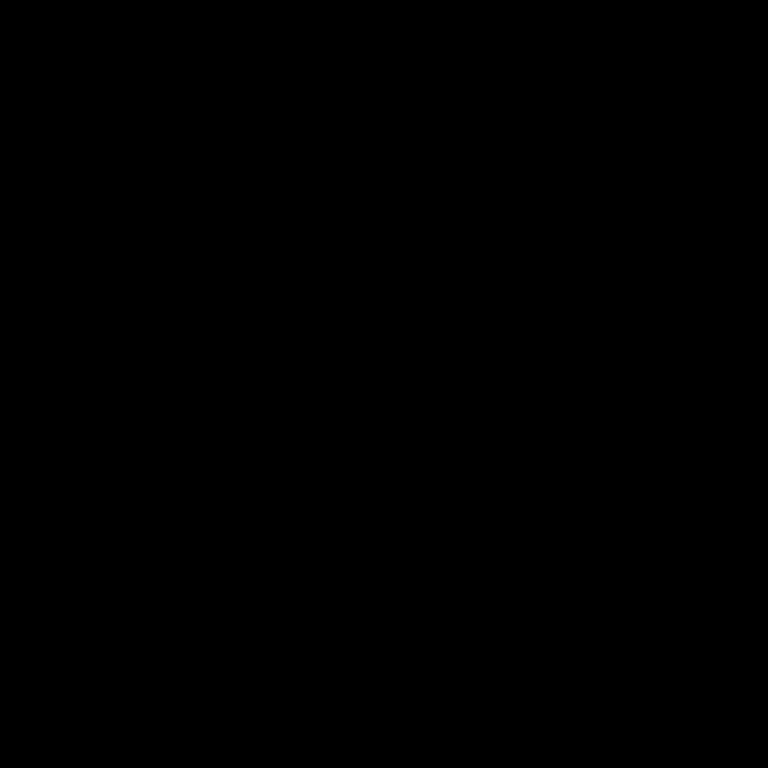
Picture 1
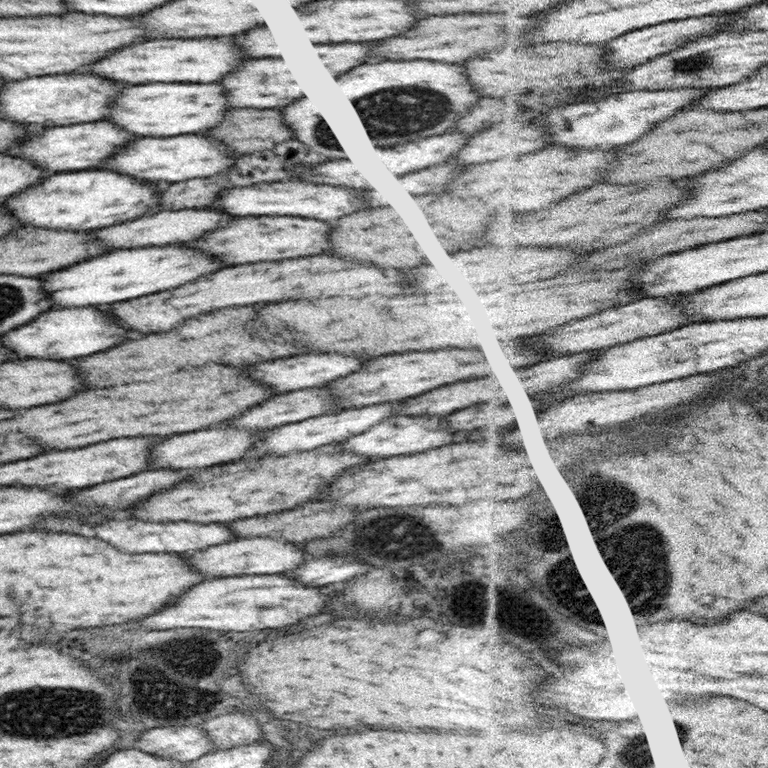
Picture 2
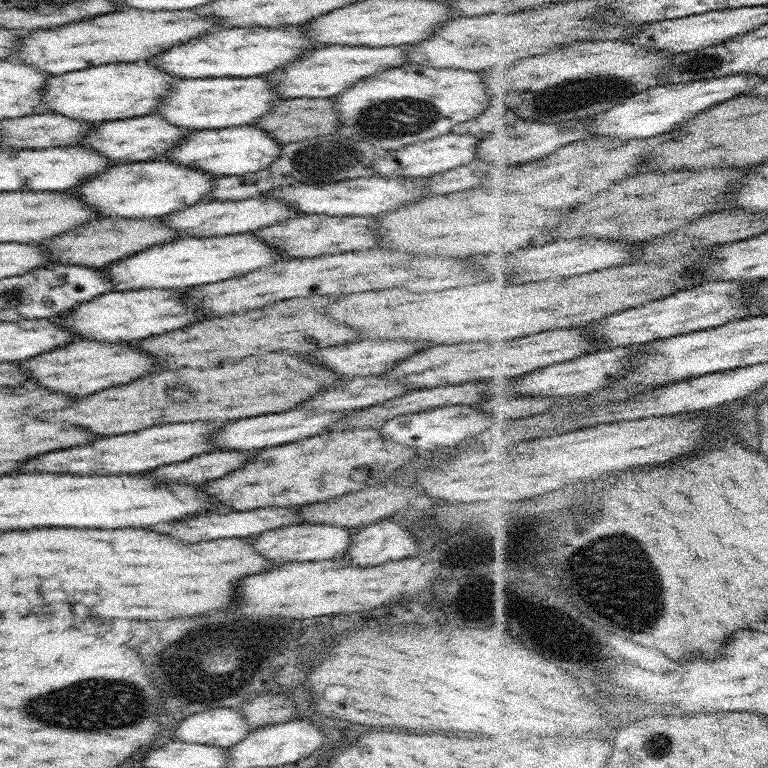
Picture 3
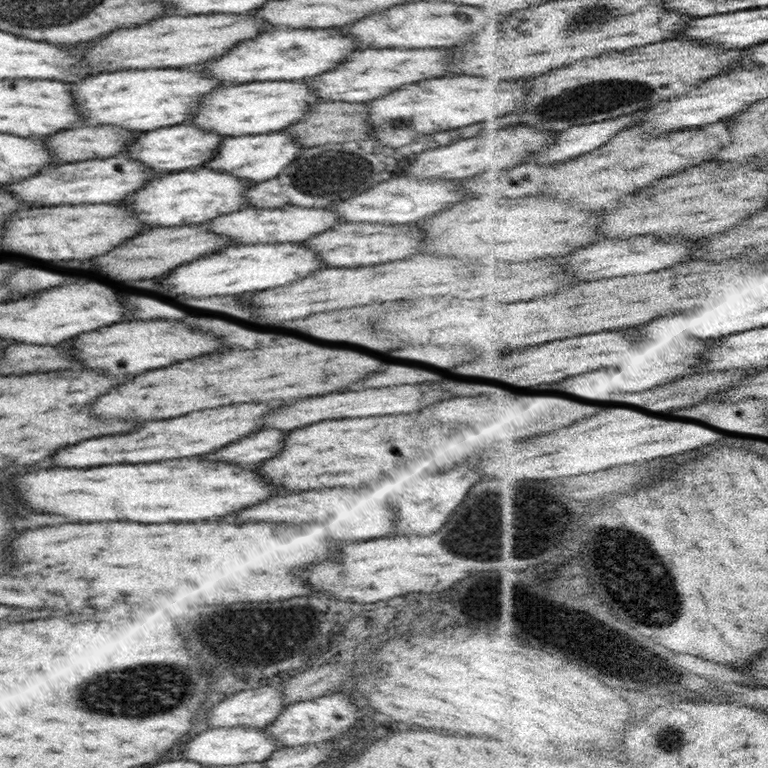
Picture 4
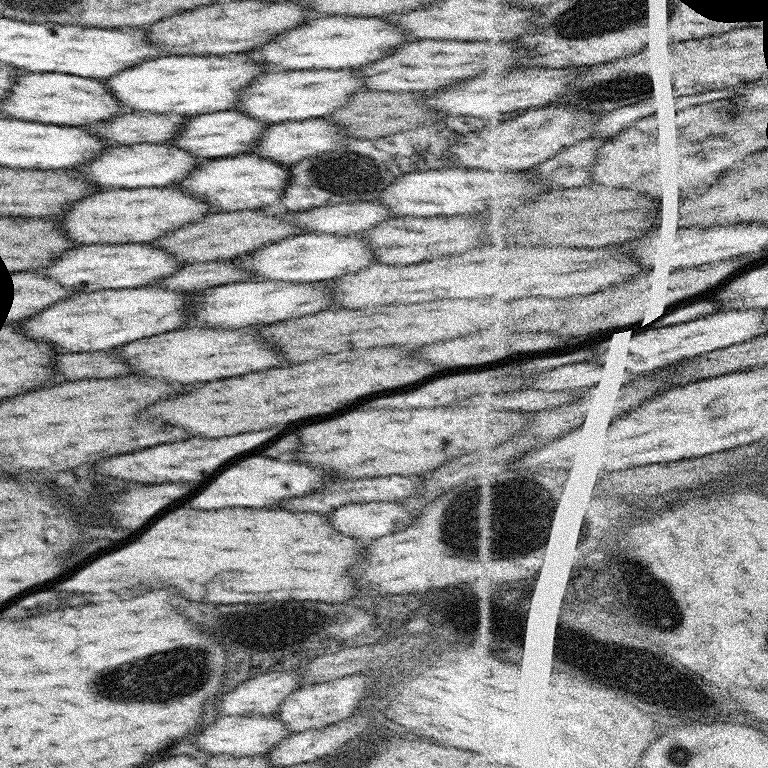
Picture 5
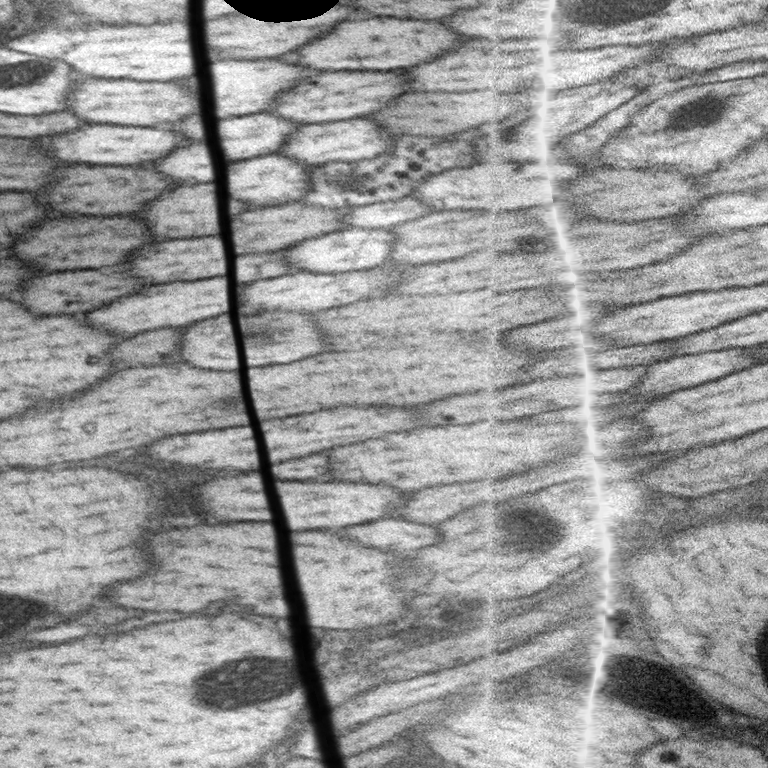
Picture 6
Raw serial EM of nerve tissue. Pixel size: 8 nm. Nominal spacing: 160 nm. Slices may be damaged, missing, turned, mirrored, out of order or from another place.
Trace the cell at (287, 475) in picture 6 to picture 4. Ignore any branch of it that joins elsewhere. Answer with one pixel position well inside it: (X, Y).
(261, 446)

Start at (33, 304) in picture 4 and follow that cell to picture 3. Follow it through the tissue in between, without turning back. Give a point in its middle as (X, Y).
(4, 342)

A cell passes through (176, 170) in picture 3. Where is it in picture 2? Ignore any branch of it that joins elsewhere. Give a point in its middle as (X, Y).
(74, 201)

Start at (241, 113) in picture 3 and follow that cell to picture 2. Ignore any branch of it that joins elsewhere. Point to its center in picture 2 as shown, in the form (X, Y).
(161, 109)

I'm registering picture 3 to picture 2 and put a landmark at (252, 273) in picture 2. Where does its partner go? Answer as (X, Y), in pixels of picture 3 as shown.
(257, 270)

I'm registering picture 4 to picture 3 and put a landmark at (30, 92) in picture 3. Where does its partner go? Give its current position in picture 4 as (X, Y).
(22, 106)

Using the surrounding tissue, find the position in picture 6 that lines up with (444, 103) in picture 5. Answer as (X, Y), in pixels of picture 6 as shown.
(443, 105)

